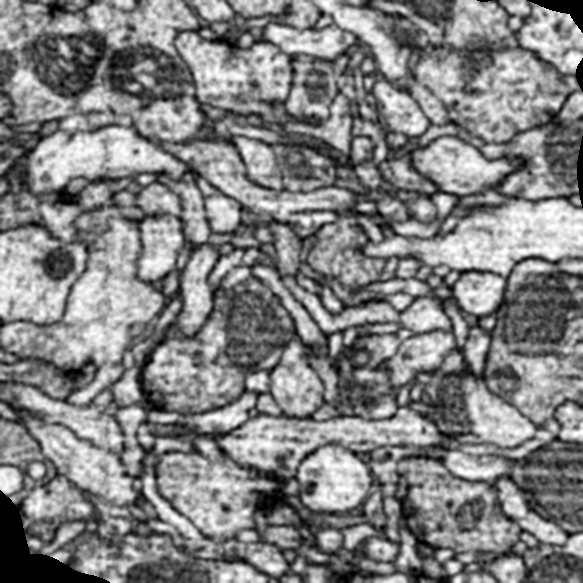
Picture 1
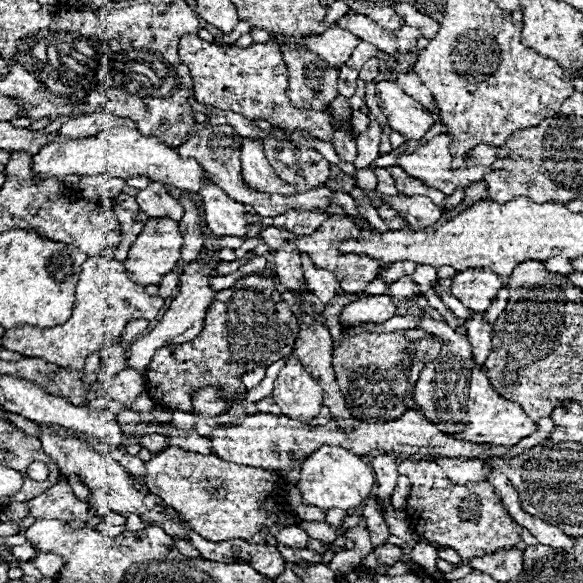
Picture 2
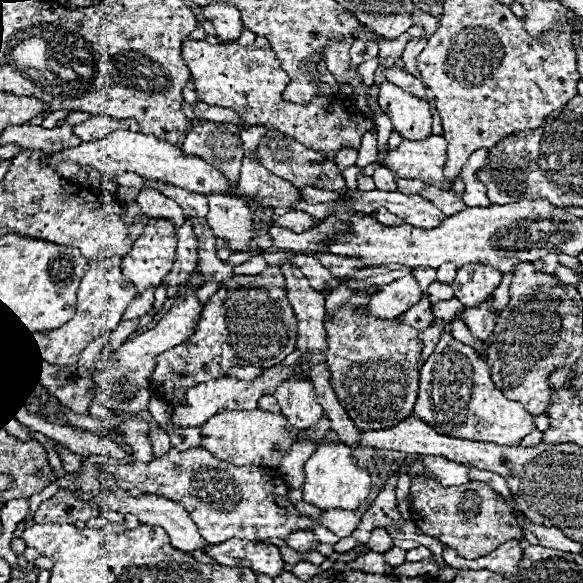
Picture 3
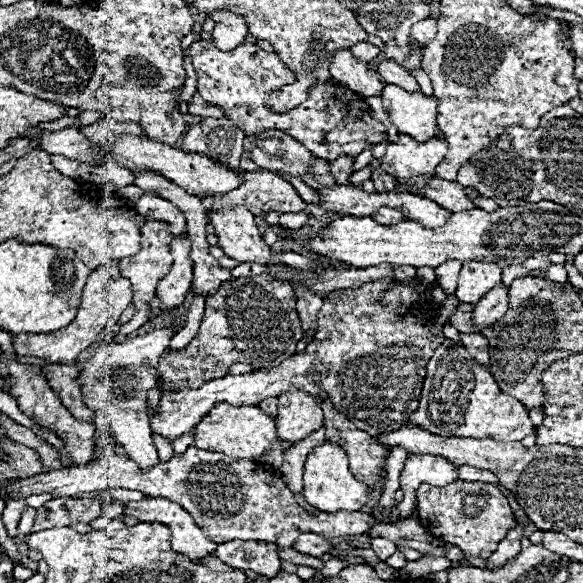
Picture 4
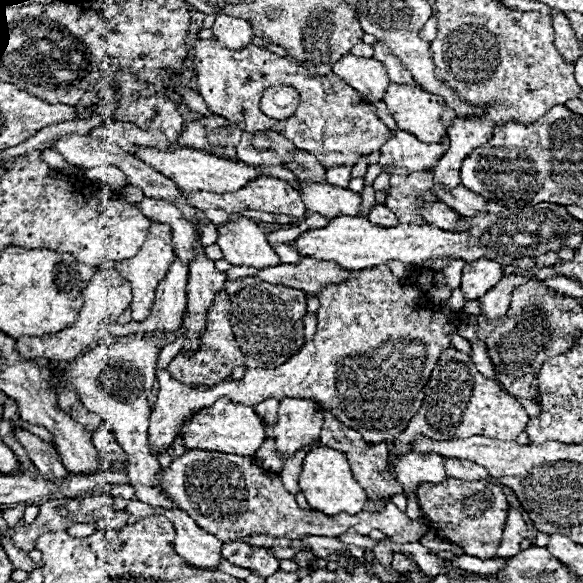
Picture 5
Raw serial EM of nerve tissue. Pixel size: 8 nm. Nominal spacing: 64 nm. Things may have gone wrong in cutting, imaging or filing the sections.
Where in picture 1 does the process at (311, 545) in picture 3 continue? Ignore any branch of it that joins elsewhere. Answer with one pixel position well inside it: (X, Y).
(286, 538)

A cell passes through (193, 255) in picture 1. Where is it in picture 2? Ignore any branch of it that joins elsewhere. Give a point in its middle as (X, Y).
(182, 324)

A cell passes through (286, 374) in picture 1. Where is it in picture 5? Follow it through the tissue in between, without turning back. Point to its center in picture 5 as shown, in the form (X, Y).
(300, 421)

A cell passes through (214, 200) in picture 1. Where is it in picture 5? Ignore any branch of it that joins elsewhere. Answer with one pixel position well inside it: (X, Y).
(242, 242)

